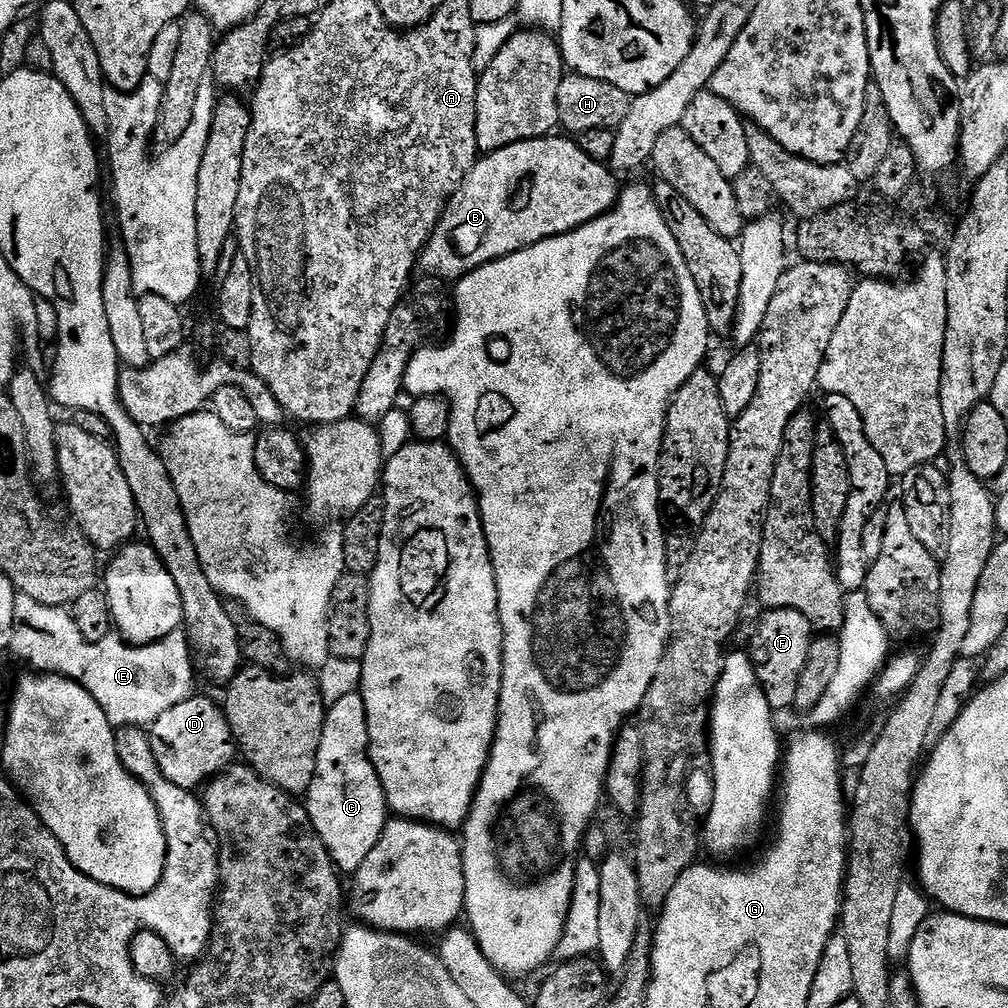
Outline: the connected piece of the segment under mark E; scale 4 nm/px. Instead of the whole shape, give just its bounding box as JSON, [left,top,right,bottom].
[11,595,198,728]

